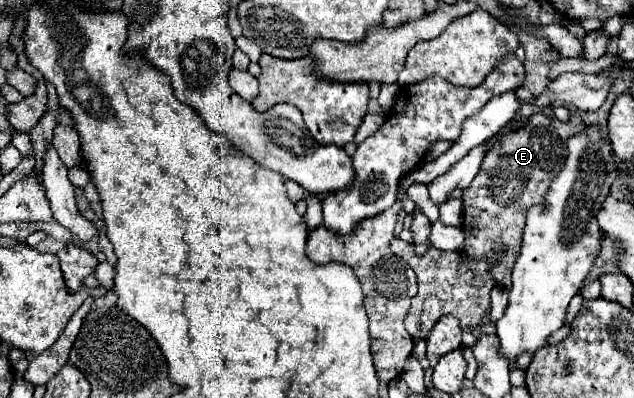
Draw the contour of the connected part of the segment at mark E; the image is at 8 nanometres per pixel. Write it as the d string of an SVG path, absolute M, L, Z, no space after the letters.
M572 112L570 122L532 114L524 128L508 132L500 142L488 148L480 172L464 190L464 252L472 258L484 258L502 248L502 256L490 266L490 274L498 286L510 286L510 274L520 252L522 230L526 226L526 214L532 206L544 202L544 194L548 192L552 178L556 178L566 162L568 138L580 134L582 130L586 130L586 124L578 112Z

